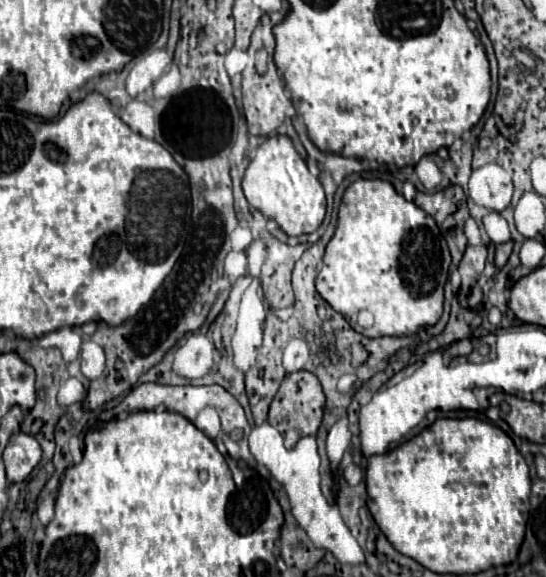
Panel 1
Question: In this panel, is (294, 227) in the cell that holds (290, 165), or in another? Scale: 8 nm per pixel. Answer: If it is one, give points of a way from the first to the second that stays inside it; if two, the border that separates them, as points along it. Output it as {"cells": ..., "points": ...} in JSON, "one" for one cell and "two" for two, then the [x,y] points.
{"cells":"one","points":[[300,197],[290,210]]}

